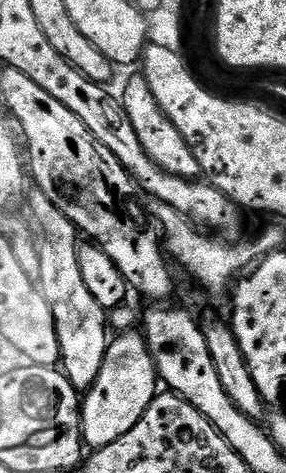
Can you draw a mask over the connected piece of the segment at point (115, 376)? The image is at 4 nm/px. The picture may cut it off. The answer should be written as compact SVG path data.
M138 330L115 335L107 346L99 377L80 404L83 441L89 447L91 444L91 449L97 450L116 442L116 438L124 438L124 434L128 434L128 430L132 430L132 426L144 418L144 410L148 410L159 392L158 371L150 356L145 335Z

